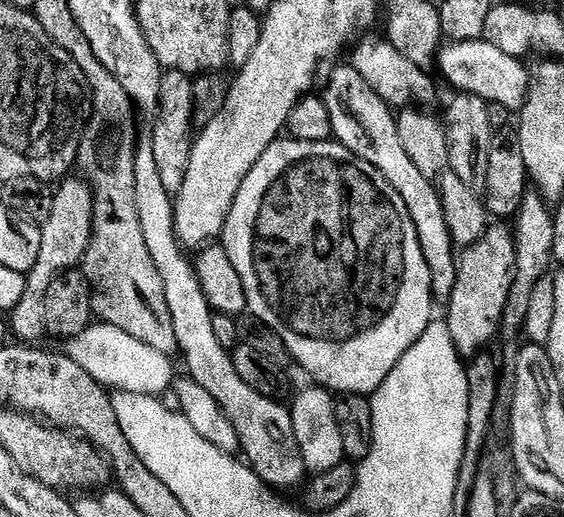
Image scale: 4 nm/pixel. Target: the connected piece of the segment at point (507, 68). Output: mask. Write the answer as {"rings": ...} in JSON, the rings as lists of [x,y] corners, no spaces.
{"rings":[[[485,39],[448,43],[438,53],[438,69],[440,65],[441,75],[453,85],[453,90],[473,93],[493,106],[501,105],[513,111],[523,108],[524,100],[528,98],[530,73],[526,65],[524,69],[524,63],[521,58],[511,57]]]}

